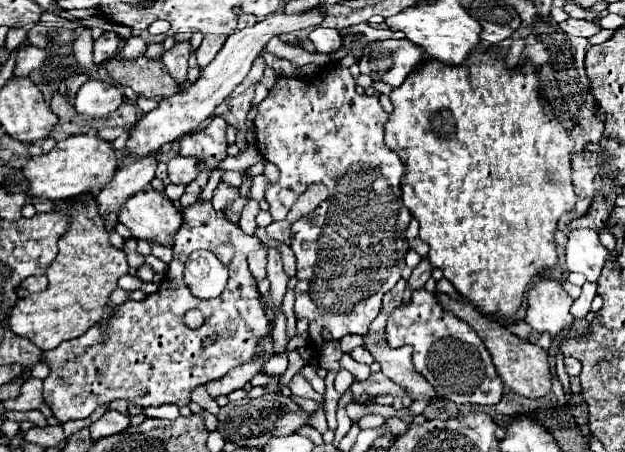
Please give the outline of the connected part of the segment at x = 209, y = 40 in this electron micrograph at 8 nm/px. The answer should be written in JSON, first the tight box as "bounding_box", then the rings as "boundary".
{"bounding_box":[196,34,226,68],"boundary":[[[206,34],[204,36],[204,40],[202,40],[202,44],[200,44],[198,52],[196,52],[200,68],[208,66],[216,58],[220,48],[224,46],[224,40],[226,40],[226,34]]]}

